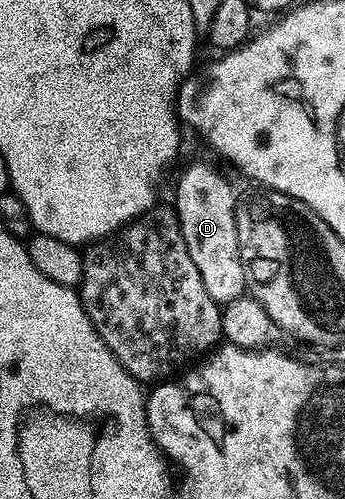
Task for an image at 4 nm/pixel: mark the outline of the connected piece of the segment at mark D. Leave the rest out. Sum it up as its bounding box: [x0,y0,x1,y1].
[173,162,247,304]

